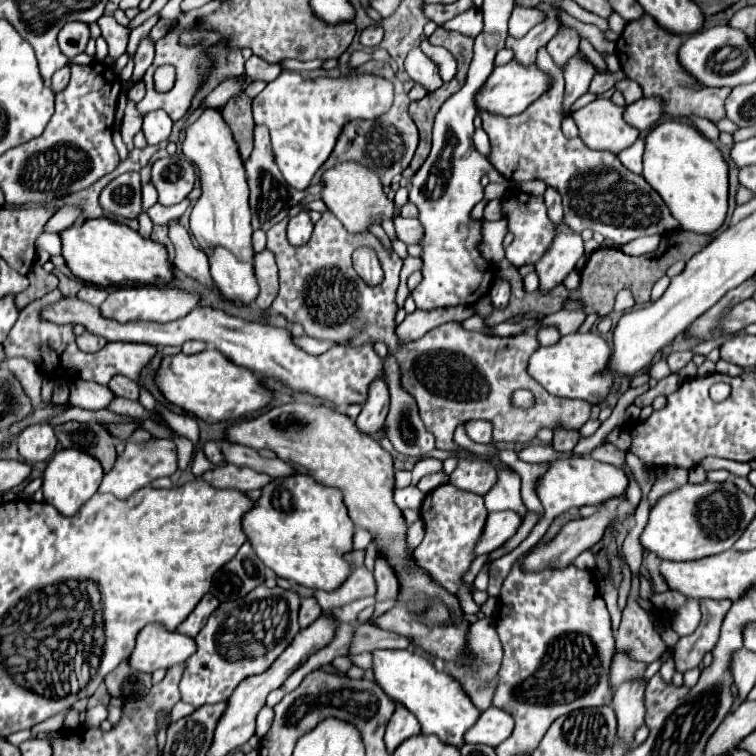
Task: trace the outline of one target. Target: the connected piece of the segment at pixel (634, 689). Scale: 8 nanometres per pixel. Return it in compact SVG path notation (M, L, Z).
M642 678L624 682L612 700L612 708L618 716L618 734L630 744L630 748L634 748L634 730L644 724L644 688L646 682Z

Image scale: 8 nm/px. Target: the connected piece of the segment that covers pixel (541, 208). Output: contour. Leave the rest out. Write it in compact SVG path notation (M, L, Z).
M518 192L518 196L508 196L502 204L502 212L508 218L508 226L510 232L514 234L512 244L506 250L506 258L514 264L514 266L524 266L524 264L536 264L536 260L540 260L540 256L550 248L552 242L552 234L554 234L554 226L546 216L546 206L540 198L528 196Z

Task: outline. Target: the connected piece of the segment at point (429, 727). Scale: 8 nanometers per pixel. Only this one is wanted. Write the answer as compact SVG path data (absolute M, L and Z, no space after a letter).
M374 650L372 652L372 672L376 684L398 704L404 704L420 722L422 734L436 734L444 744L462 746L464 732L474 726L480 712L474 708L466 692L460 688L448 672L438 672L434 664L408 650Z

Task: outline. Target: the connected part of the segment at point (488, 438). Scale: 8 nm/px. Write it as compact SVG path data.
M472 420L466 424L466 434L472 442L488 444L492 442L492 424L486 420Z

